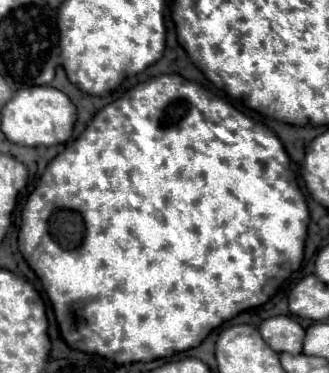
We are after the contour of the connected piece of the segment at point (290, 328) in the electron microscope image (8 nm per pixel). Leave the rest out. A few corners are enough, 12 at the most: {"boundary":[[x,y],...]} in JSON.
{"boundary":[[286,315],[264,319],[264,343],[276,351],[302,353],[304,329]]}

